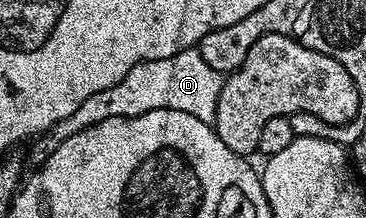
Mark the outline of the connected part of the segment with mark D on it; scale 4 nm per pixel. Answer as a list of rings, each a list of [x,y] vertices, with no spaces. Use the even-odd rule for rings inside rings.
[[[197,47],[172,54],[172,58],[140,62],[132,66],[132,70],[128,70],[128,74],[124,74],[116,86],[84,98],[84,102],[76,106],[73,114],[68,114],[68,118],[60,118],[60,122],[56,122],[56,126],[52,126],[49,132],[37,137],[29,145],[29,167],[35,169],[48,162],[48,154],[52,154],[52,150],[64,138],[72,138],[72,134],[108,118],[139,116],[148,114],[148,110],[184,110],[184,114],[192,114],[195,118],[200,118],[200,122],[213,125],[223,79],[223,73],[212,70],[212,66],[200,58]]]

